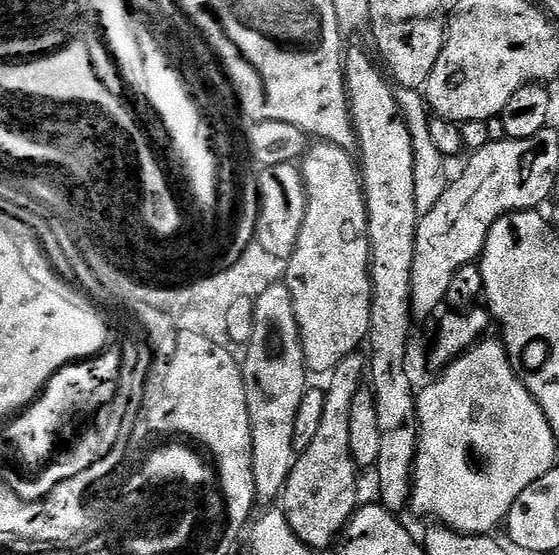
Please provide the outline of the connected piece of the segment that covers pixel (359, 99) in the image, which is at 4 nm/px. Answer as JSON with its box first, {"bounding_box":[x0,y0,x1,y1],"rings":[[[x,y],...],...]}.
{"bounding_box":[344,49,420,512],"rings":[[[349,49],[344,55],[344,84],[362,159],[360,170],[368,205],[368,243],[372,249],[372,323],[366,339],[367,345],[372,345],[372,358],[370,354],[366,370],[370,375],[370,389],[376,395],[378,428],[382,431],[382,452],[378,452],[374,473],[380,481],[379,505],[400,512],[412,501],[412,470],[416,467],[420,435],[416,415],[418,390],[412,387],[412,378],[408,375],[408,341],[414,325],[412,269],[418,207],[414,198],[414,148],[410,128],[400,111],[393,83],[377,66],[364,50]]]}

